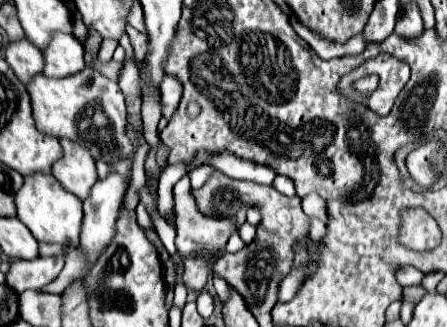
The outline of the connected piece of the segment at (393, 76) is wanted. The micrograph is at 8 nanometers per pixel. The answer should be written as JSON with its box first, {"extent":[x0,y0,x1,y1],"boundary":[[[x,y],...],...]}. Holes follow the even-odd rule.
{"extent":[340,54,410,116],"boundary":[[[380,54],[378,58],[368,60],[354,72],[346,74],[340,80],[340,90],[344,96],[352,98],[354,102],[364,102],[380,116],[386,116],[392,110],[394,100],[398,98],[398,94],[404,88],[404,84],[408,82],[408,78],[410,78],[408,64],[396,60],[394,56]],[[370,74],[378,76],[378,88],[370,96],[364,96],[358,90],[354,90],[354,82],[364,76],[370,76]]]}

